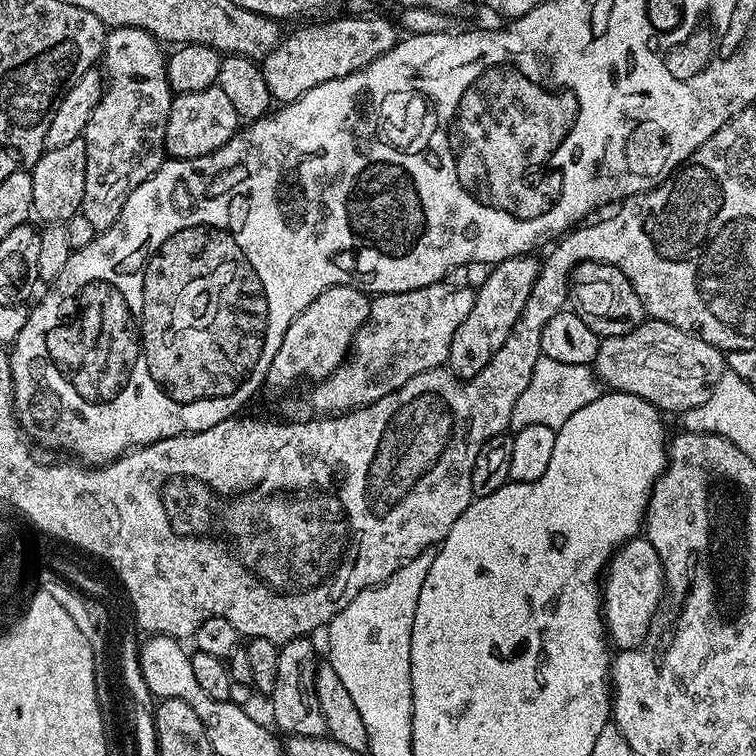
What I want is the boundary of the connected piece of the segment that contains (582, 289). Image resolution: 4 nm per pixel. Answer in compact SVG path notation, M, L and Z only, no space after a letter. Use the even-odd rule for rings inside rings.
M589 260L578 264L571 274L568 294L571 307L582 318L582 322L586 322L586 326L590 326L590 330L594 330L596 335L601 338L630 334L630 330L634 330L638 325L643 324L646 319L644 303L638 298L634 286L630 286L630 278L626 278L626 274L622 274L622 270L618 270L612 264L590 262Z

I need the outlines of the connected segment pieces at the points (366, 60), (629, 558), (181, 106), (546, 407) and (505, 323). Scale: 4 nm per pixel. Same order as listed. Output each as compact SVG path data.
M344 14L341 20L312 22L297 27L300 29L289 36L287 33L278 47L262 61L266 86L270 86L273 101L297 100L306 94L306 90L314 90L314 86L322 86L322 82L360 72L370 66L370 62L389 52L398 39L396 28L386 17L372 15Z
M633 538L613 552L602 580L602 619L606 636L620 650L644 643L648 626L657 615L666 592L664 567L658 554L646 538L641 539L641 544L638 541Z
M213 86L206 90L198 90L194 94L176 94L172 97L170 114L166 122L166 138L164 139L164 151L174 160L193 160L202 158L230 142L230 138L235 136L241 127L240 115L234 110L234 105L226 99L226 94L222 94L219 86Z
M542 354L535 363L529 386L522 390L521 397L514 404L509 427L520 431L526 426L538 425L550 426L551 429L557 430L565 424L571 414L594 402L600 395L602 386L591 365L571 365Z
M525 254L504 260L501 264L495 265L491 269L489 277L486 278L486 282L475 289L474 306L470 306L470 314L466 314L462 326L458 326L458 330L454 330L454 338L450 342L446 361L450 371L460 379L469 380L474 374L481 372L490 362L490 358L494 358L494 354L498 354L498 350L502 346L502 342L506 342L510 330L514 330L514 322L518 322L518 318L522 314L522 306L526 306L526 298L530 298L530 290L534 290L534 282L540 273L541 261L535 260L534 257L535 255Z

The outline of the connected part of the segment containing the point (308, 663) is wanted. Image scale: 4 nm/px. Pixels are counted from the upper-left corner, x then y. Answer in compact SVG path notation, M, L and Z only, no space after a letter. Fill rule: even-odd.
M299 636L296 640L287 640L279 645L278 678L274 678L274 690L270 694L273 720L271 723L277 729L280 727L288 736L323 736L326 732L322 710L318 706L314 690L318 657L316 648L310 641L308 636Z

